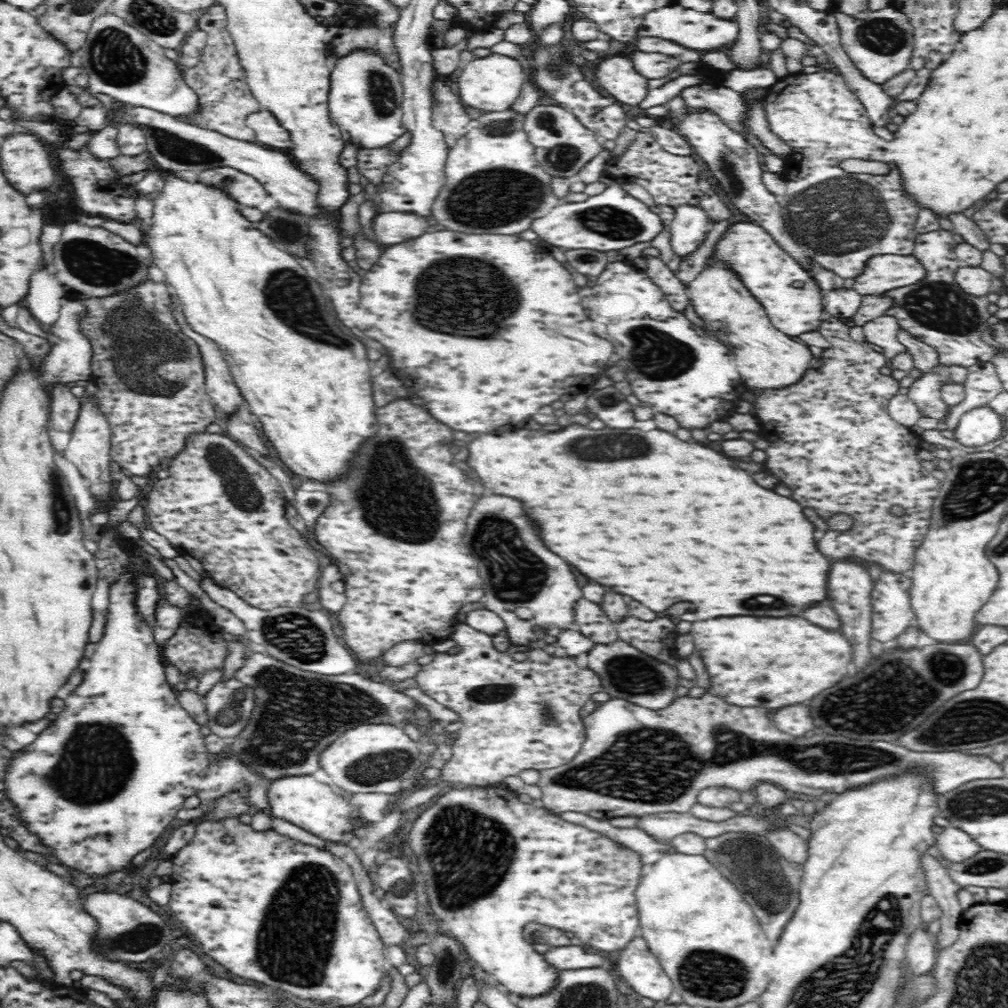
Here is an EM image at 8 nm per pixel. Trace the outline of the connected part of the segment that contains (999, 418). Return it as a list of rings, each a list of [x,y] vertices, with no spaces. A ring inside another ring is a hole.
[[[980,405],[962,413],[954,438],[964,446],[977,447],[1000,439],[1005,433],[1004,416],[994,412],[989,405]]]

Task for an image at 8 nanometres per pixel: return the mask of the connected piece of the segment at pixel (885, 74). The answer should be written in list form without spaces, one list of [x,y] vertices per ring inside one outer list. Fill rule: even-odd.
[[[884,8],[879,12],[864,12],[867,18],[855,18],[843,14],[834,13],[837,28],[844,50],[846,50],[854,66],[862,72],[866,80],[872,80],[874,84],[884,84],[886,81],[904,72],[908,66],[913,53],[913,32],[910,17],[900,10]]]

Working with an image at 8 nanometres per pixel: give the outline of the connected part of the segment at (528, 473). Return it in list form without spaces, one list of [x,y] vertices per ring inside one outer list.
[[[570,424],[562,427],[560,432],[532,432],[532,430],[520,430],[520,432],[506,432],[504,436],[492,436],[482,434],[476,440],[466,443],[468,456],[465,460],[469,468],[480,478],[481,484],[494,494],[504,496],[520,496],[528,508],[532,508],[532,516],[540,520],[540,528],[544,528],[544,542],[548,548],[576,566],[582,574],[594,578],[600,584],[610,586],[614,592],[628,594],[634,600],[642,602],[654,612],[666,612],[676,602],[696,602],[696,612],[686,612],[684,620],[696,622],[696,620],[708,620],[712,616],[800,616],[804,610],[812,606],[820,606],[828,602],[828,574],[830,574],[830,560],[820,554],[814,538],[814,524],[806,520],[804,510],[798,502],[792,498],[780,496],[772,490],[766,490],[758,486],[746,470],[736,468],[732,460],[728,460],[722,454],[716,454],[714,450],[684,442],[676,438],[670,432],[664,430],[614,430],[604,427],[601,430],[590,429],[582,424]]]

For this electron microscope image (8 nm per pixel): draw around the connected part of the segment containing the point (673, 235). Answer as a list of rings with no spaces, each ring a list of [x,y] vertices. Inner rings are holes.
[[[699,206],[676,208],[675,218],[668,228],[672,251],[680,259],[688,258],[690,254],[697,252],[712,230],[712,224]]]

